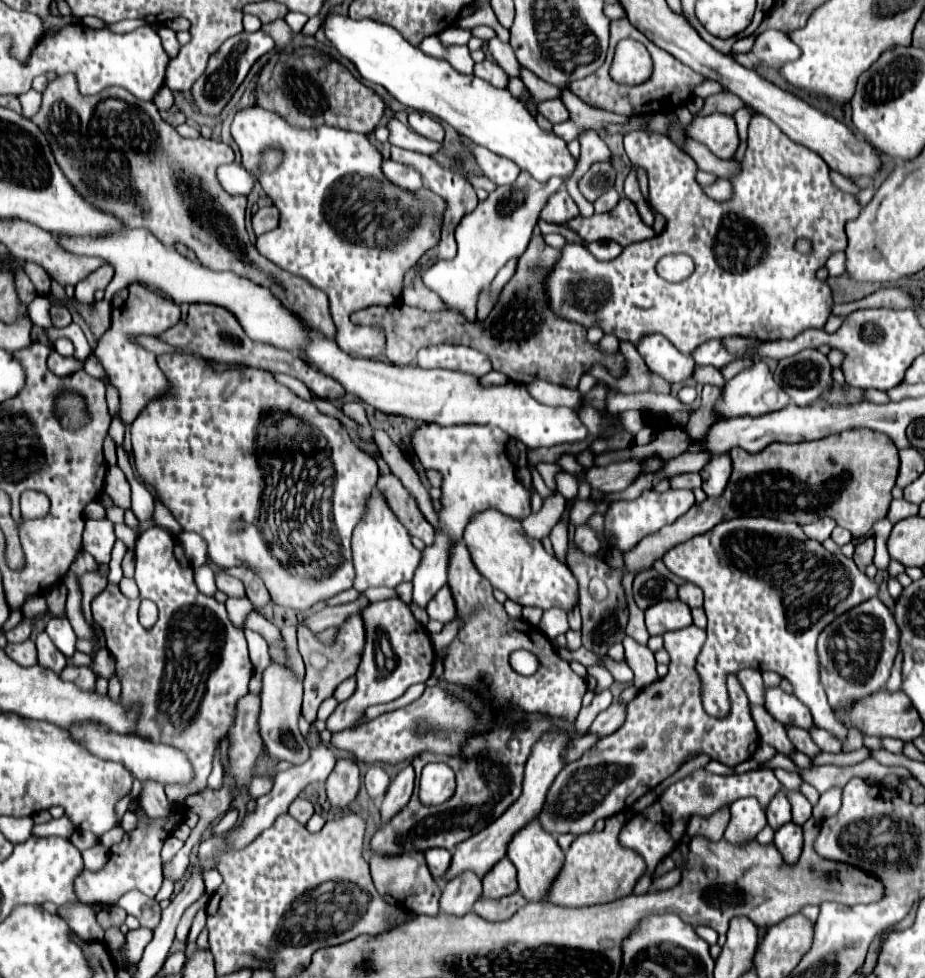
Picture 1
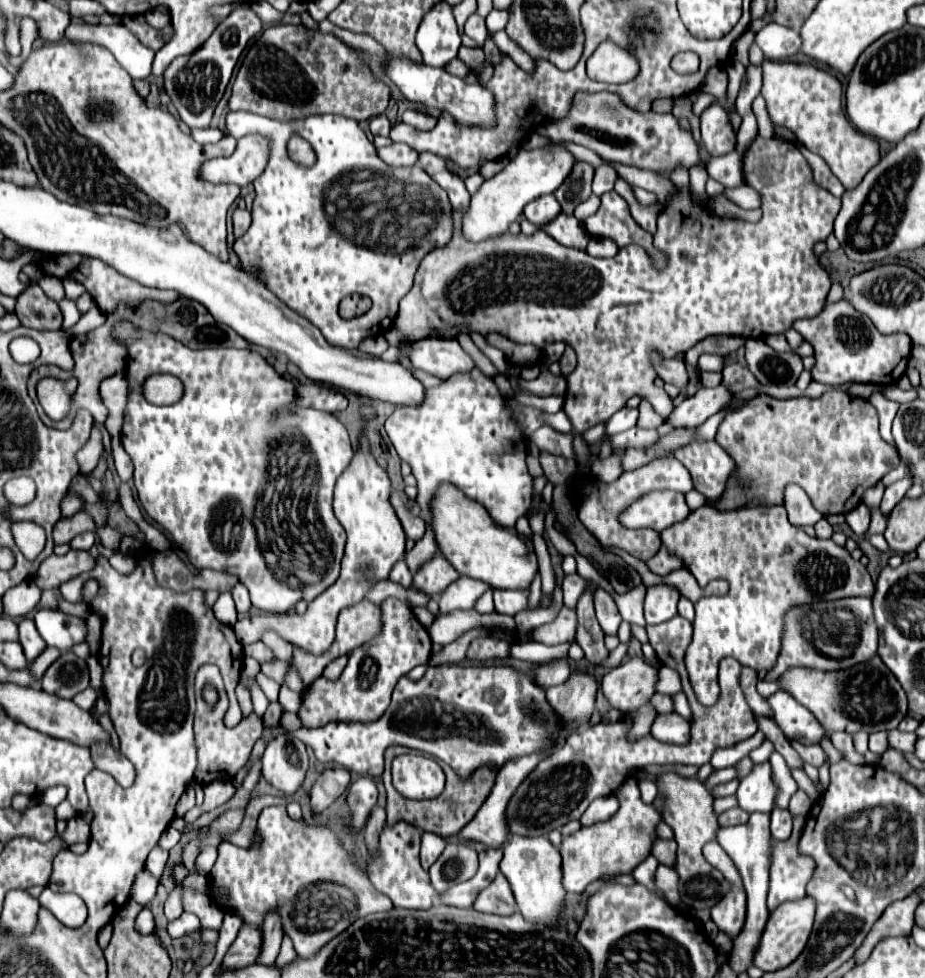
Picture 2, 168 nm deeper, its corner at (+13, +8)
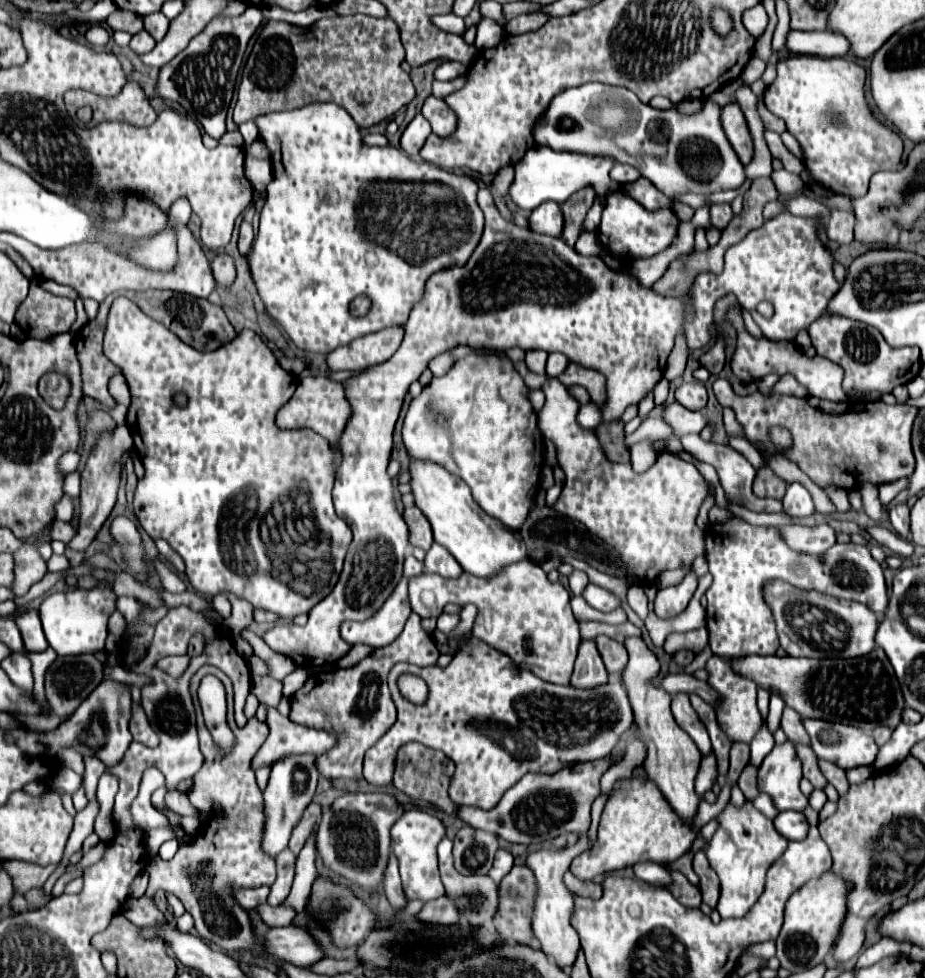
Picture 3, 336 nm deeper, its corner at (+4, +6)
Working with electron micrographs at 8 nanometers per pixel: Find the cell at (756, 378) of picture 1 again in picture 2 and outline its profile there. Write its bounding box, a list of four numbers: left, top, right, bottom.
[667,385,733,427]

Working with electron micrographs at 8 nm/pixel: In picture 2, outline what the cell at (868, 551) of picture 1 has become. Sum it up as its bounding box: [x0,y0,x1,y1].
[845,503,871,535]

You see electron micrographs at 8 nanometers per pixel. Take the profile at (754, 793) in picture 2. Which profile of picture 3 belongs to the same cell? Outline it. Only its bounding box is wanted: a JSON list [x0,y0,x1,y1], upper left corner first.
[758,741,808,811]

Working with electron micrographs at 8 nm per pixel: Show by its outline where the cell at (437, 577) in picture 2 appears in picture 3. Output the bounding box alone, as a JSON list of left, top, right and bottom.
[424,543,462,579]

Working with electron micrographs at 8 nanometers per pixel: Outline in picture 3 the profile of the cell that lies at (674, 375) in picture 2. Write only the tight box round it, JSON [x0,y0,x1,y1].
[676,381,708,411]

